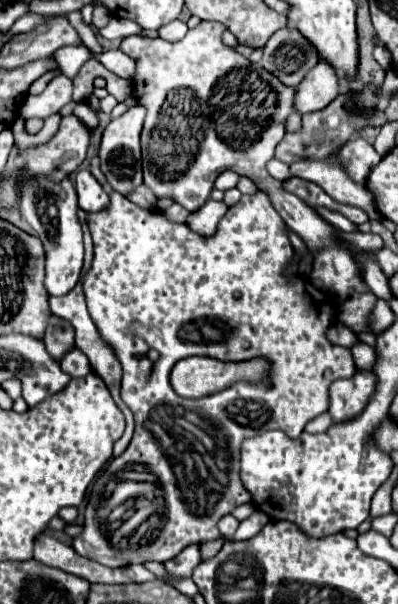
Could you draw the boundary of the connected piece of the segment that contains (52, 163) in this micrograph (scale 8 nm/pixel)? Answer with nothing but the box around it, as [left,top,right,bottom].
[22,114,90,180]

